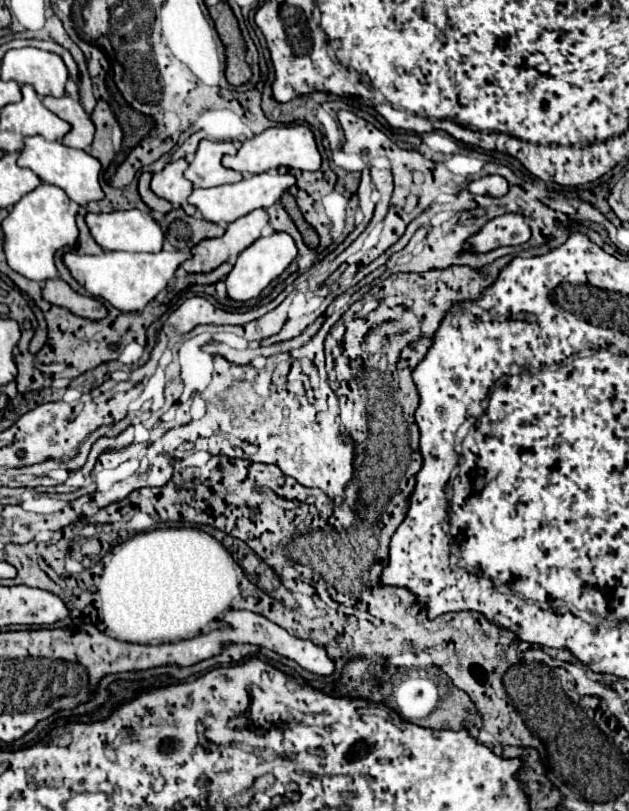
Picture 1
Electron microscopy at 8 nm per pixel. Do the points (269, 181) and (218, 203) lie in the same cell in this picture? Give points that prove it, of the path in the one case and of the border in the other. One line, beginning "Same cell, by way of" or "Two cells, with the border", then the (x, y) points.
Same cell, by way of (243, 188)

